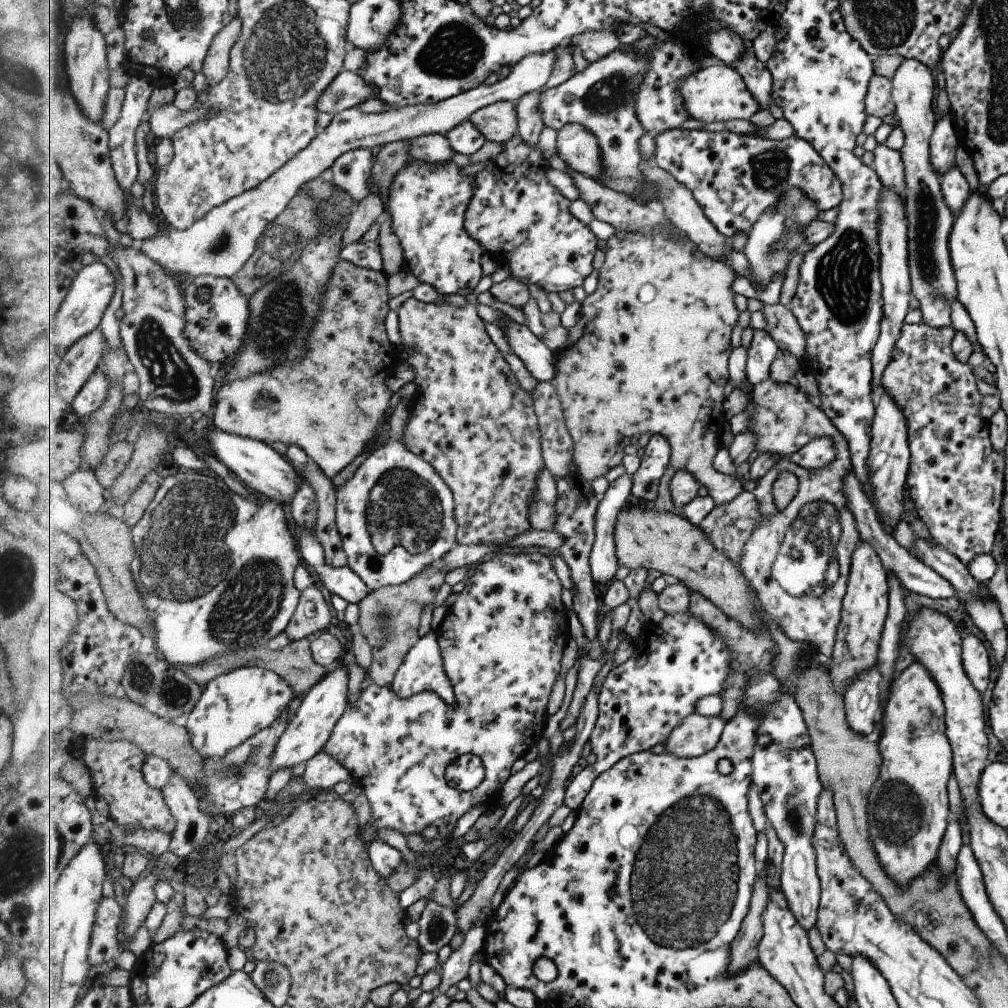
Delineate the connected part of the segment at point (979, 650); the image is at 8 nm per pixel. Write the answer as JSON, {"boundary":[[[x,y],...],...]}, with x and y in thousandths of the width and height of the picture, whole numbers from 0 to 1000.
{"boundary":[[[960,630],[955,634],[953,647],[955,662],[958,671],[971,688],[978,687],[982,677],[984,661],[980,649],[981,646],[968,631]]]}

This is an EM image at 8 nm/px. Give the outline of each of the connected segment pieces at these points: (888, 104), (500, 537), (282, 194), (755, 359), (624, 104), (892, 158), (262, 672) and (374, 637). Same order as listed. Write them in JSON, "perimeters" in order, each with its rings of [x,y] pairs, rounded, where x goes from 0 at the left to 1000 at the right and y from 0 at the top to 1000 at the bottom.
{"perimeters":[[[[869,73],[865,75],[858,93],[858,110],[860,115],[871,115],[871,117],[877,117],[888,111],[882,77]]],[[[407,295],[399,301],[394,311],[397,313],[400,341],[403,346],[407,345],[412,348],[406,354],[405,359],[413,367],[413,375],[410,379],[414,383],[414,388],[407,397],[409,410],[402,427],[401,438],[409,448],[420,451],[422,455],[425,455],[450,485],[453,500],[452,512],[456,521],[455,540],[475,541],[484,539],[485,541],[502,542],[510,533],[515,533],[526,525],[530,525],[527,517],[527,502],[530,501],[531,492],[534,490],[536,469],[543,462],[539,445],[539,429],[536,425],[535,411],[532,409],[530,389],[520,387],[516,383],[508,363],[502,357],[502,353],[492,343],[492,339],[486,335],[486,331],[482,327],[482,318],[476,313],[475,304],[470,302],[464,302],[461,306],[453,306],[448,303],[436,304]]],[[[549,51],[523,56],[500,79],[486,85],[478,84],[435,103],[407,104],[373,113],[365,113],[355,105],[335,112],[330,117],[329,123],[321,128],[305,148],[256,187],[213,206],[204,216],[192,221],[187,228],[169,225],[154,237],[139,241],[139,244],[153,258],[166,266],[167,270],[175,271],[177,274],[187,272],[188,278],[202,273],[232,275],[252,254],[269,220],[289,203],[307,181],[317,177],[323,169],[330,167],[340,153],[358,147],[376,150],[383,144],[395,140],[405,141],[421,134],[444,135],[448,128],[466,120],[470,113],[480,106],[502,100],[514,103],[521,93],[540,88],[550,71],[552,58],[554,56]]],[[[748,326],[748,339],[742,349],[742,379],[749,384],[764,376],[764,365],[777,350],[777,345],[760,326]]],[[[619,48],[588,62],[585,67],[572,71],[561,82],[541,89],[537,108],[544,126],[558,129],[562,124],[575,122],[594,135],[601,168],[593,179],[600,186],[623,191],[630,197],[638,194],[642,175],[637,165],[636,137],[642,132],[634,116],[634,93],[640,77],[647,67],[647,61],[639,50],[624,52]]],[[[870,143],[866,148],[867,159],[864,166],[871,174],[877,186],[883,186],[898,198],[897,164],[892,150],[881,147],[878,143]]],[[[240,662],[213,673],[205,681],[200,694],[188,710],[186,723],[202,752],[220,754],[229,744],[281,711],[295,689],[293,682],[278,668],[262,662]]],[[[427,561],[408,576],[398,580],[385,580],[368,586],[357,598],[355,625],[365,632],[371,645],[370,660],[366,667],[377,682],[388,682],[397,662],[411,641],[417,637],[417,619],[425,601],[435,593],[437,583],[440,583],[444,566],[435,561]]]]}

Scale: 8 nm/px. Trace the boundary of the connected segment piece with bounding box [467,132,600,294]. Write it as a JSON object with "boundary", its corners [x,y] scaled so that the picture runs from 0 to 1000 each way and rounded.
{"boundary":[[[514,131],[501,142],[501,148],[494,155],[484,158],[481,166],[469,174],[472,183],[463,212],[463,227],[479,242],[482,251],[506,264],[508,274],[518,277],[522,282],[534,282],[544,291],[557,292],[579,284],[583,274],[587,274],[595,237],[583,222],[565,210],[566,197],[548,183],[545,176],[547,168],[543,153],[540,153],[535,143],[534,146],[525,144]]]}

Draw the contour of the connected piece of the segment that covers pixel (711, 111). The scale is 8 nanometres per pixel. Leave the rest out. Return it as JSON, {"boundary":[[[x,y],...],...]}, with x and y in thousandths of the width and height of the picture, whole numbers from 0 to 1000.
{"boundary":[[[718,63],[697,67],[682,75],[678,81],[677,91],[686,117],[698,122],[722,121],[722,119],[734,119],[734,117],[744,120],[750,112],[757,109],[755,101],[744,89],[738,74],[730,67],[724,67]]]}

